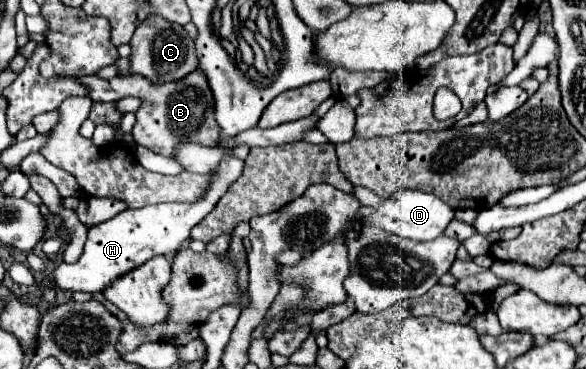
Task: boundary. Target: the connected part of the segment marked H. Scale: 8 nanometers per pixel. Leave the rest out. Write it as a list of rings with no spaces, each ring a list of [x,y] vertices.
[[[225,158],[221,168],[217,168],[217,178],[197,204],[155,204],[137,210],[125,210],[107,222],[89,228],[85,250],[75,264],[59,264],[53,272],[55,286],[71,292],[101,292],[113,278],[137,268],[137,264],[149,260],[155,254],[173,254],[189,238],[189,230],[199,224],[217,204],[217,200],[227,192],[227,188],[241,176],[243,162],[237,158]]]

